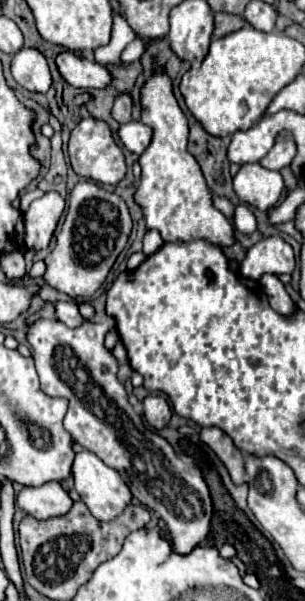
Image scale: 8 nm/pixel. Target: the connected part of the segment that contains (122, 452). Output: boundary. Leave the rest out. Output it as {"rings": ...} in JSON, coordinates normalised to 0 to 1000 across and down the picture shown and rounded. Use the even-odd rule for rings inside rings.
{"rings":[[[367,529],[334,539],[275,532],[256,546],[223,546],[184,532],[118,532],[92,539],[85,562],[105,579],[131,642],[157,659],[210,659],[230,666],[210,712],[282,749],[308,752],[348,775],[413,789],[413,802],[439,829],[525,855],[590,922],[616,922],[689,885],[695,832],[662,785],[643,772],[603,772],[564,742],[472,709],[466,696],[420,669],[407,642],[387,636],[387,602],[341,579],[341,559],[377,546]]]}

